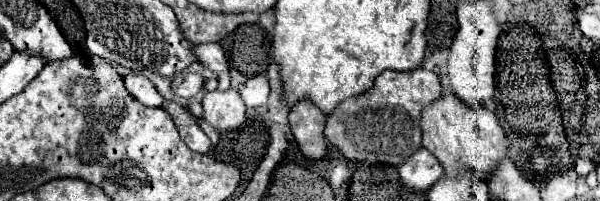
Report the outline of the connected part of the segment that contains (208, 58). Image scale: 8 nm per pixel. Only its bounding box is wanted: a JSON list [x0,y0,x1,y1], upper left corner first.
[195,43,230,91]

